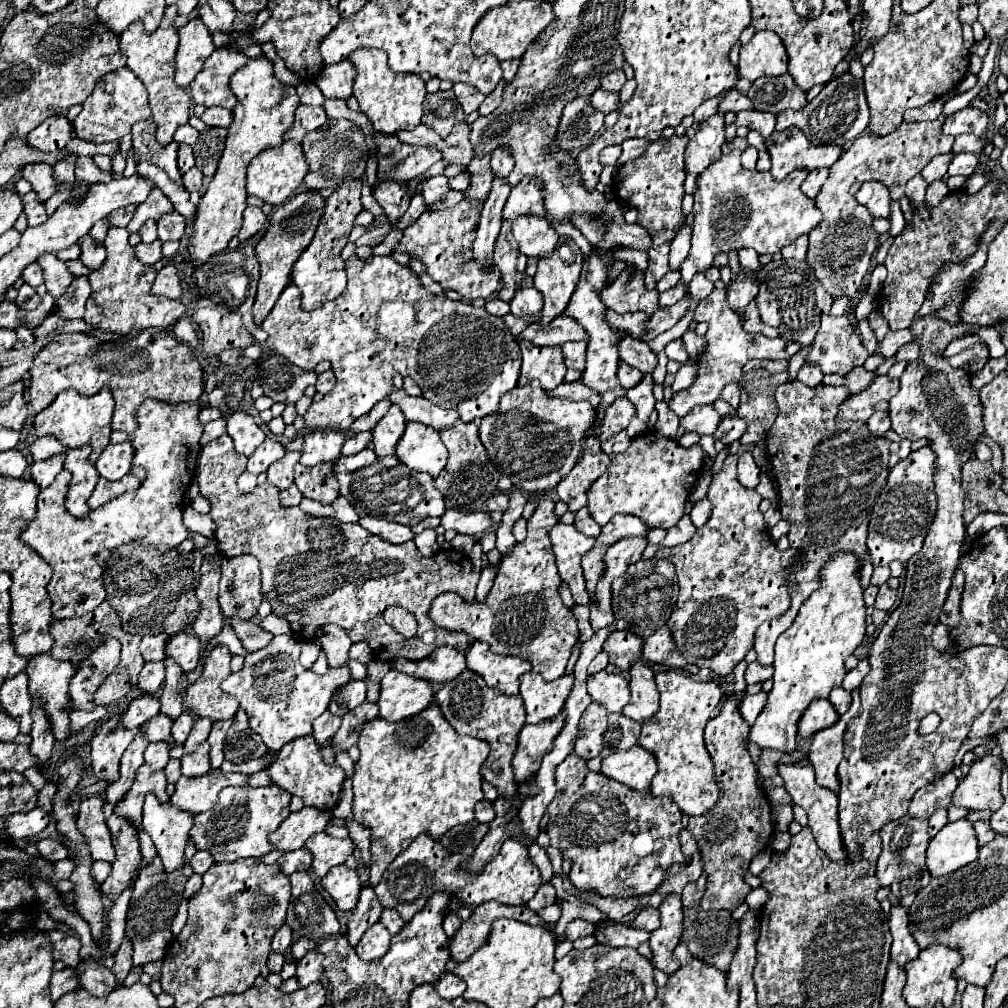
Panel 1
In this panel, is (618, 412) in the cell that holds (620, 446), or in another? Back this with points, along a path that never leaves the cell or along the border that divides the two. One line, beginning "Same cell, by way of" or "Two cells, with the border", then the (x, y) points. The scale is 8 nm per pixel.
Two cells, with the border (600, 440), (608, 439), (609, 437), (611, 437), (611, 435), (616, 435), (617, 433), (619, 433), (619, 431), (626, 430)

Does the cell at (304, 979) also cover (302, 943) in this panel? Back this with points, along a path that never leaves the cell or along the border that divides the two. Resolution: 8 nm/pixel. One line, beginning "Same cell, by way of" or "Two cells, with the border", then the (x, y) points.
Two cells, with the border (297, 962), (301, 961), (303, 955), (305, 955), (305, 953), (307, 953), (309, 949), (317, 948)

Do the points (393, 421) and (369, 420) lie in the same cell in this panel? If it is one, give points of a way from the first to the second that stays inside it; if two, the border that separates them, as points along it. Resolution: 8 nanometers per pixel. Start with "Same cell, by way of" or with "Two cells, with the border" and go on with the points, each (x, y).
Two cells, with the border (372, 431), (375, 428), (375, 425), (377, 425), (377, 423), (388, 413), (388, 410), (392, 407), (392, 404)

